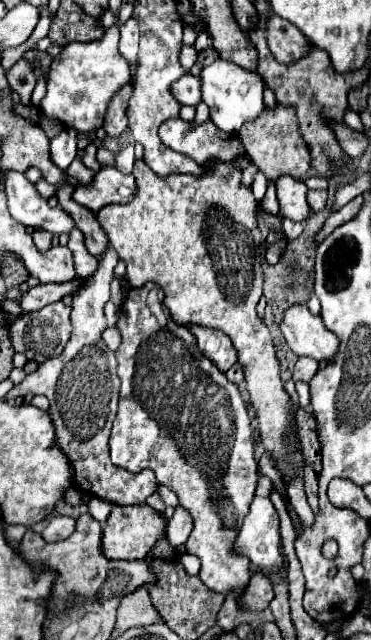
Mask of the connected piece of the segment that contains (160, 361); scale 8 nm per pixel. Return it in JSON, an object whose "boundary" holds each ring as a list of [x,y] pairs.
{"boundary":[[[130,289],[122,303],[116,329],[122,335],[122,343],[116,351],[118,377],[122,385],[110,437],[112,463],[134,474],[148,467],[156,473],[160,485],[170,487],[178,495],[180,505],[190,511],[194,519],[194,529],[184,547],[186,553],[200,559],[200,579],[210,591],[224,595],[234,593],[238,603],[250,581],[250,561],[240,557],[232,545],[236,541],[236,533],[240,533],[248,505],[254,499],[258,481],[252,417],[248,415],[246,403],[242,403],[242,393],[224,377],[222,371],[216,369],[214,363],[210,363],[208,357],[198,351],[196,337],[190,329],[162,329],[156,323],[156,317],[146,307],[146,291],[140,293],[140,289]]]}

